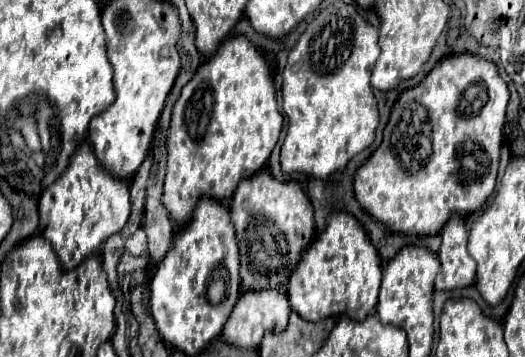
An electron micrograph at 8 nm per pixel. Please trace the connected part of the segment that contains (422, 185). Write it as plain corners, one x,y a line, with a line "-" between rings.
470,53
440,59
420,85
400,95
380,147
356,171
354,195
360,207
388,231
406,235
438,235
452,213
466,217
480,209
494,191
508,97
508,87
492,61

